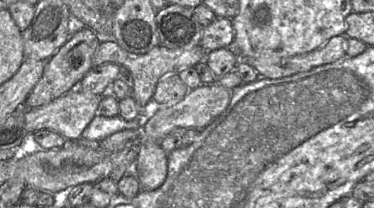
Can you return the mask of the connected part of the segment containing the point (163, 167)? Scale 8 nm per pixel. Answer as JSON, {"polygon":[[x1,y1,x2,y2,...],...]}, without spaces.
{"polygon":[[147,140,141,144,135,171,141,190,156,190,164,183,168,172,168,157,161,144]]}

